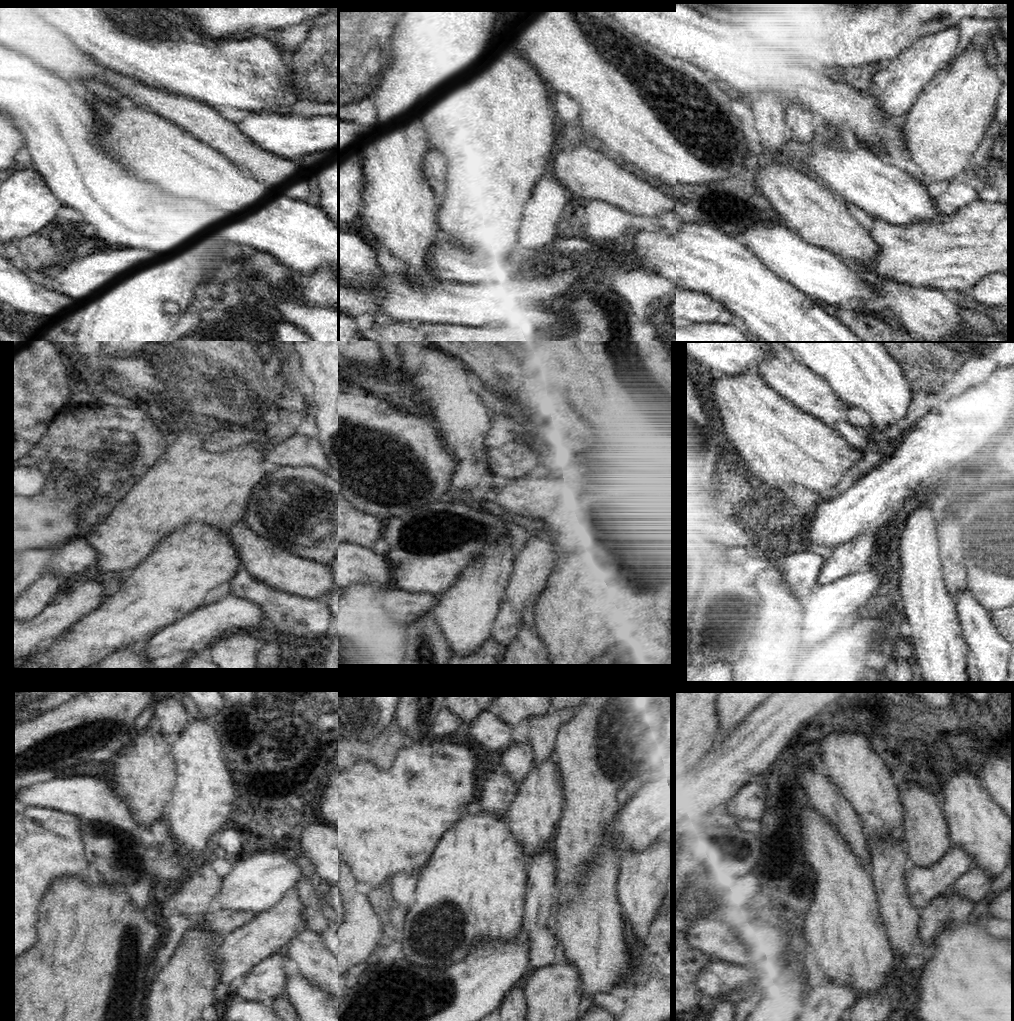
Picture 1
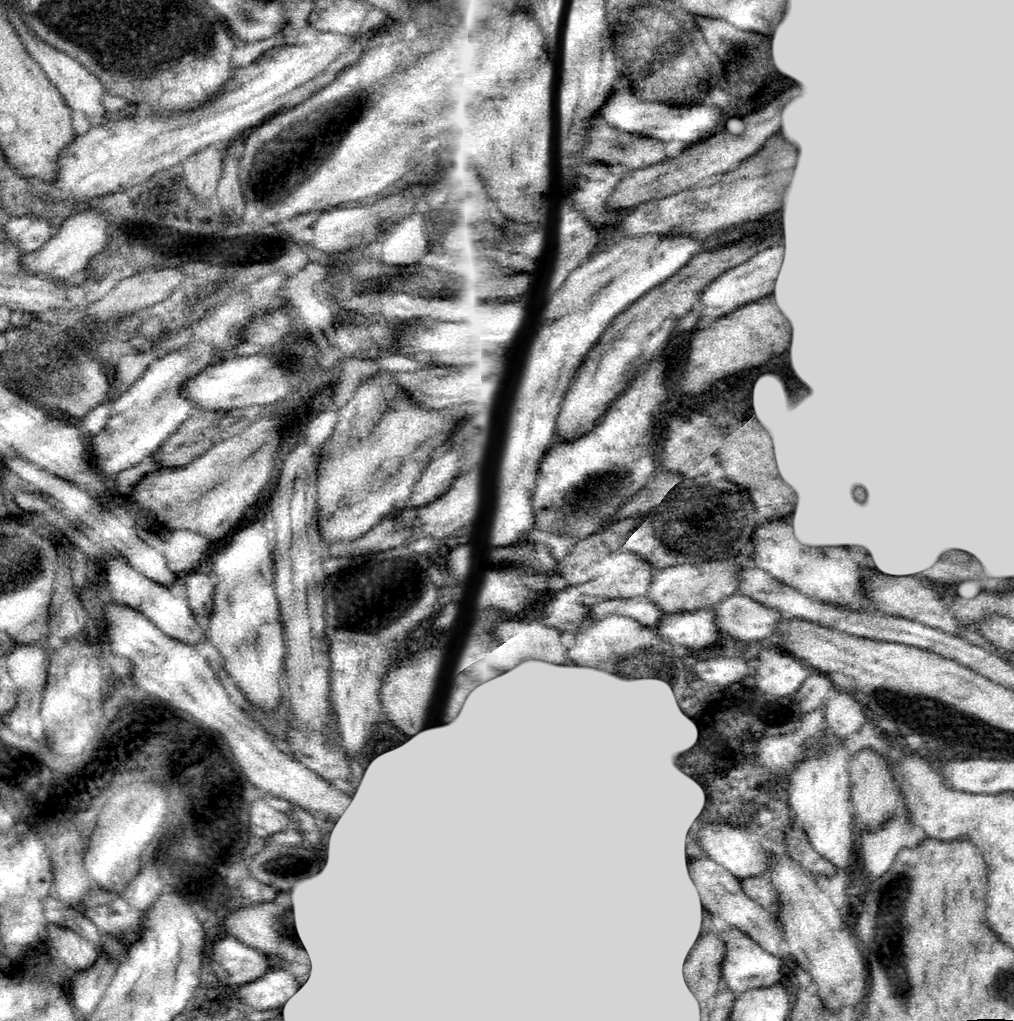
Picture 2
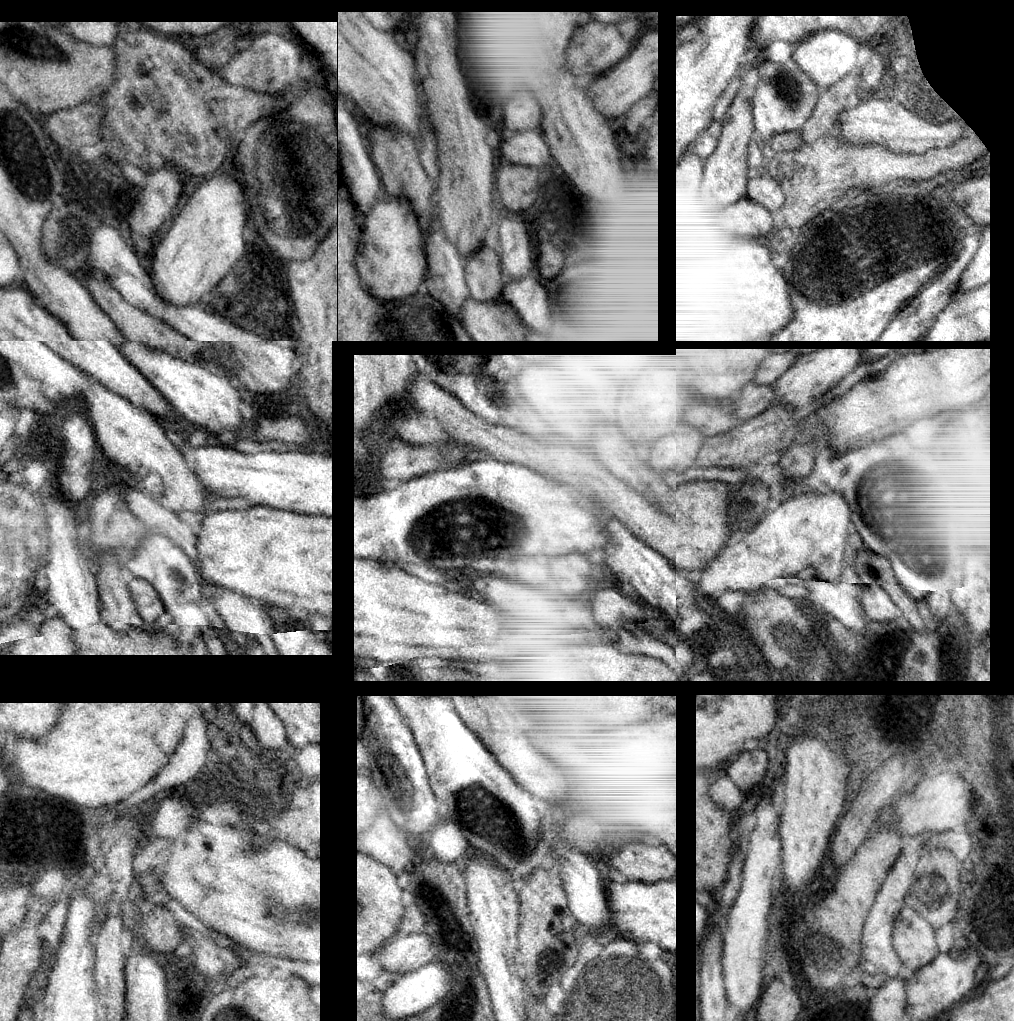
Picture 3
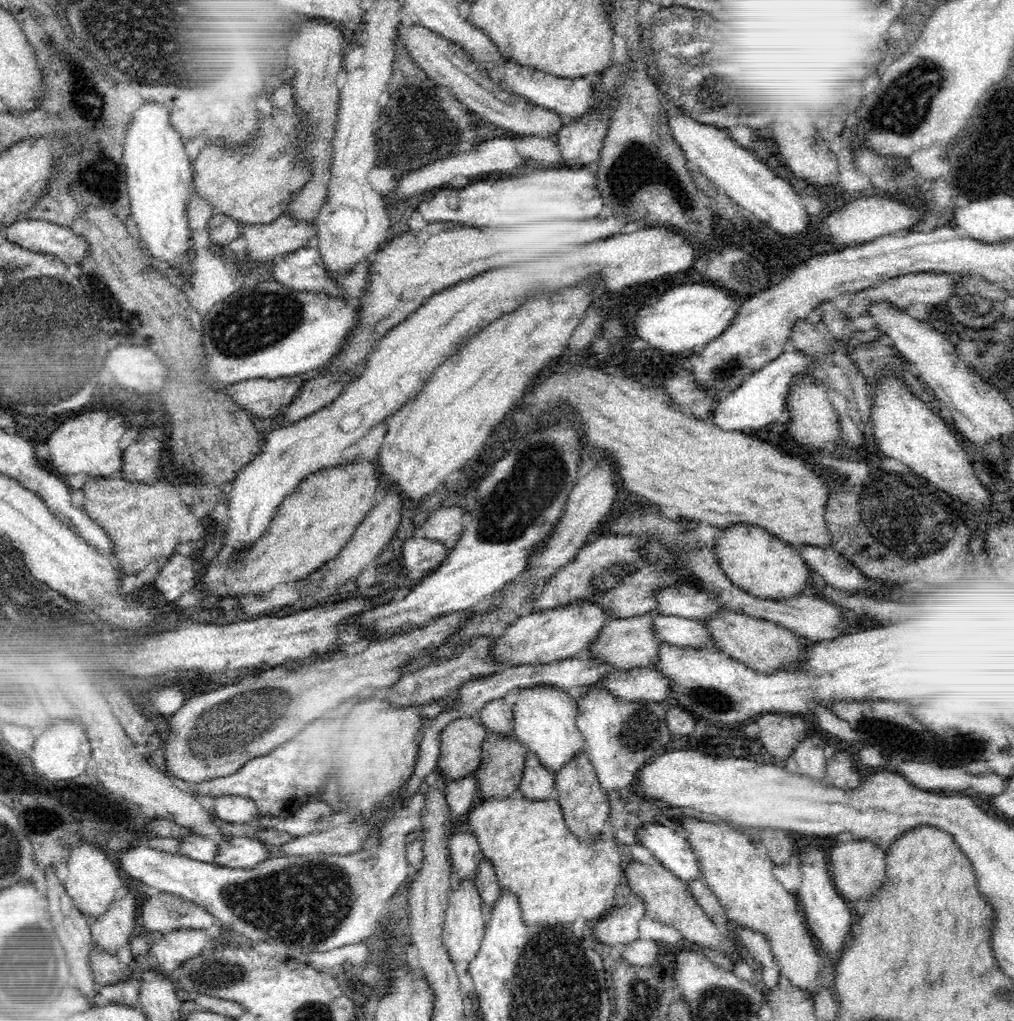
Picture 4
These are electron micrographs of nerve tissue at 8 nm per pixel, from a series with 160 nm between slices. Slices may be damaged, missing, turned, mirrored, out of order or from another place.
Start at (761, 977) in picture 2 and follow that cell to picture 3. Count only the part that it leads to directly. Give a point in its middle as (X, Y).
(785, 98)

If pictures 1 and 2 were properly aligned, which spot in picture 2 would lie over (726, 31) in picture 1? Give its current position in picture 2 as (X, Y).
(276, 60)

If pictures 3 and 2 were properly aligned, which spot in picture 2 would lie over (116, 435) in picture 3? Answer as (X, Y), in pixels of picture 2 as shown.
(699, 215)

